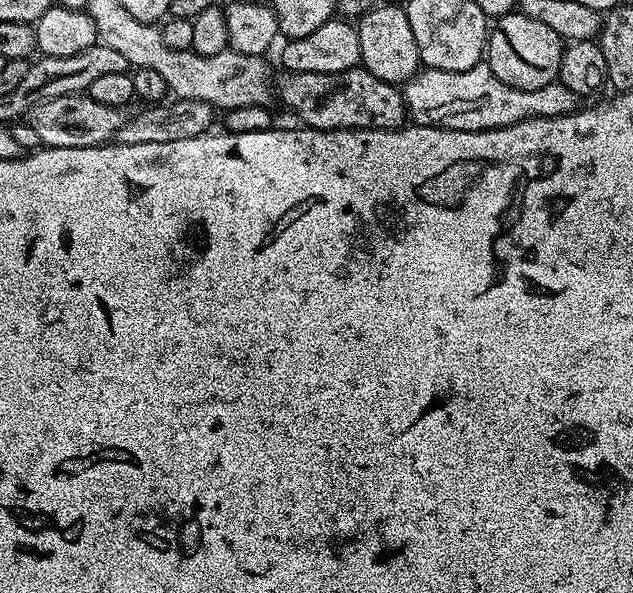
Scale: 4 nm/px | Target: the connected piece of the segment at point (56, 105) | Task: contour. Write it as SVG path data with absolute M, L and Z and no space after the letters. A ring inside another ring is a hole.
M88 94L80 96L60 96L44 100L30 108L27 122L35 128L47 148L98 148L100 144L108 144L117 135L117 131L125 125L127 113L124 107L103 106L103 102L95 102Z

